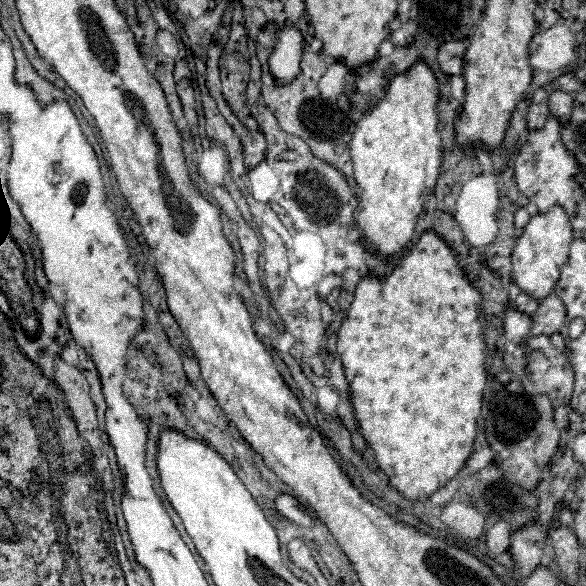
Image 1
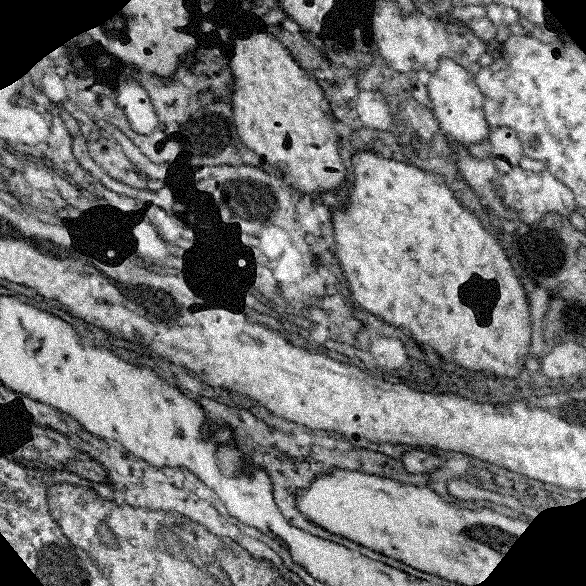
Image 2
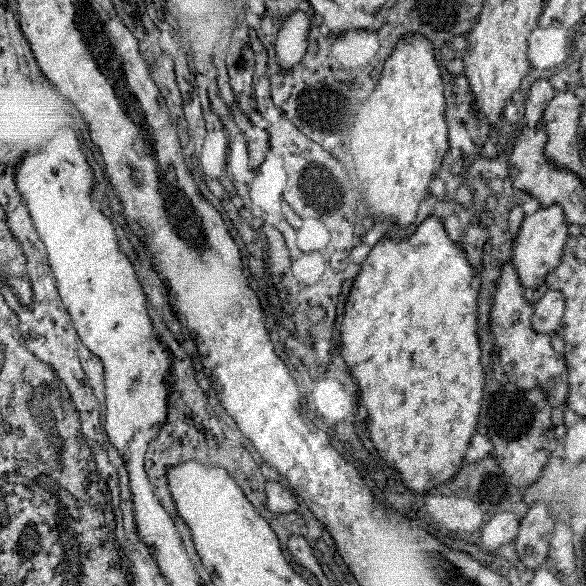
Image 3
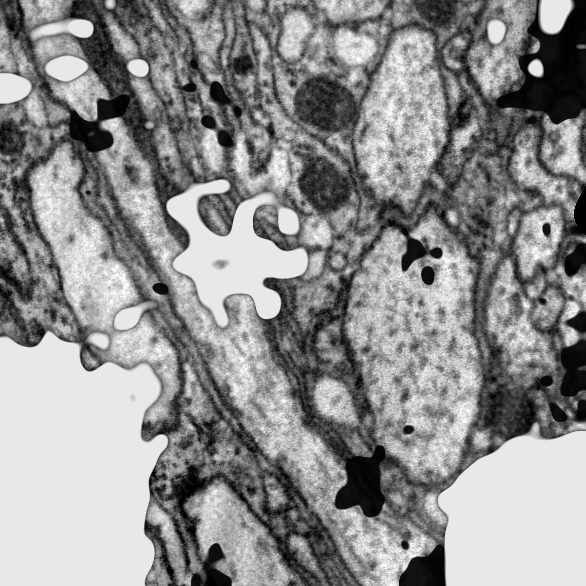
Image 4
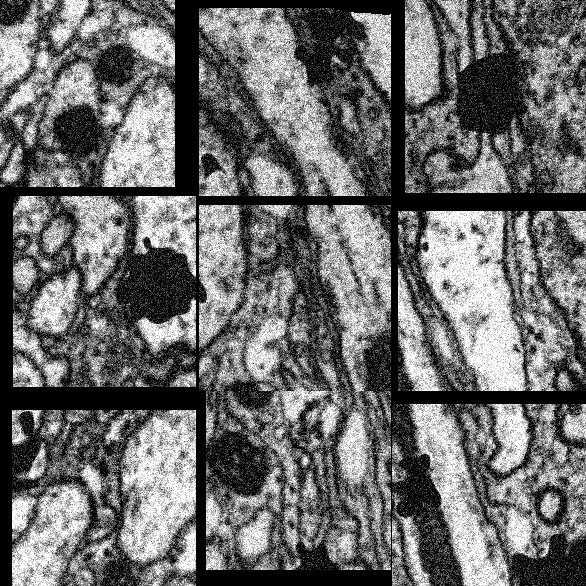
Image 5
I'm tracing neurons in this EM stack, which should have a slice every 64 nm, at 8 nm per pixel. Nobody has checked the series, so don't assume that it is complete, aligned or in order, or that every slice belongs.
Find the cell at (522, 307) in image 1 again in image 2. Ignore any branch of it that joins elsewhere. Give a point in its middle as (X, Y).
(482, 150)

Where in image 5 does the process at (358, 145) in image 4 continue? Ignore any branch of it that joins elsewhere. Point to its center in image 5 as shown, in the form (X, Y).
(167, 465)

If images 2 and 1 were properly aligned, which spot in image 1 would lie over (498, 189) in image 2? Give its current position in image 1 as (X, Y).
(518, 341)

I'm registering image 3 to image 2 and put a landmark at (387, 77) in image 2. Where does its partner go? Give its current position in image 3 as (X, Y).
(502, 184)

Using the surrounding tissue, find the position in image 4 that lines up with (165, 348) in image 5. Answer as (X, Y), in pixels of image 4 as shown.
(421, 211)

